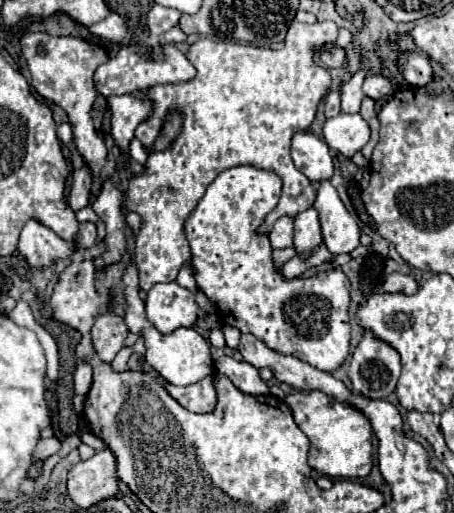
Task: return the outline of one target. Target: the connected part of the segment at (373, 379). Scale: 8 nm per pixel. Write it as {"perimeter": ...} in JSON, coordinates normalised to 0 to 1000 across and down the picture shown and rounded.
{"perimeter":[[[804,641],[764,723],[778,754],[813,778],[848,778],[870,762],[879,723],[879,688],[826,657],[817,641]]]}

